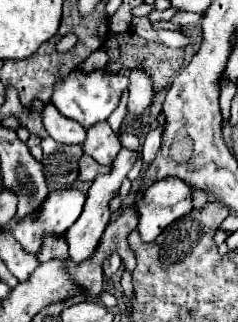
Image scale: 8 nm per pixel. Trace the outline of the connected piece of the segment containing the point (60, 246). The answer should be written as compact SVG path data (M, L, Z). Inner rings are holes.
M46 234L46 242L44 242L42 250L38 252L38 260L46 262L50 258L68 258L68 246L62 236Z

